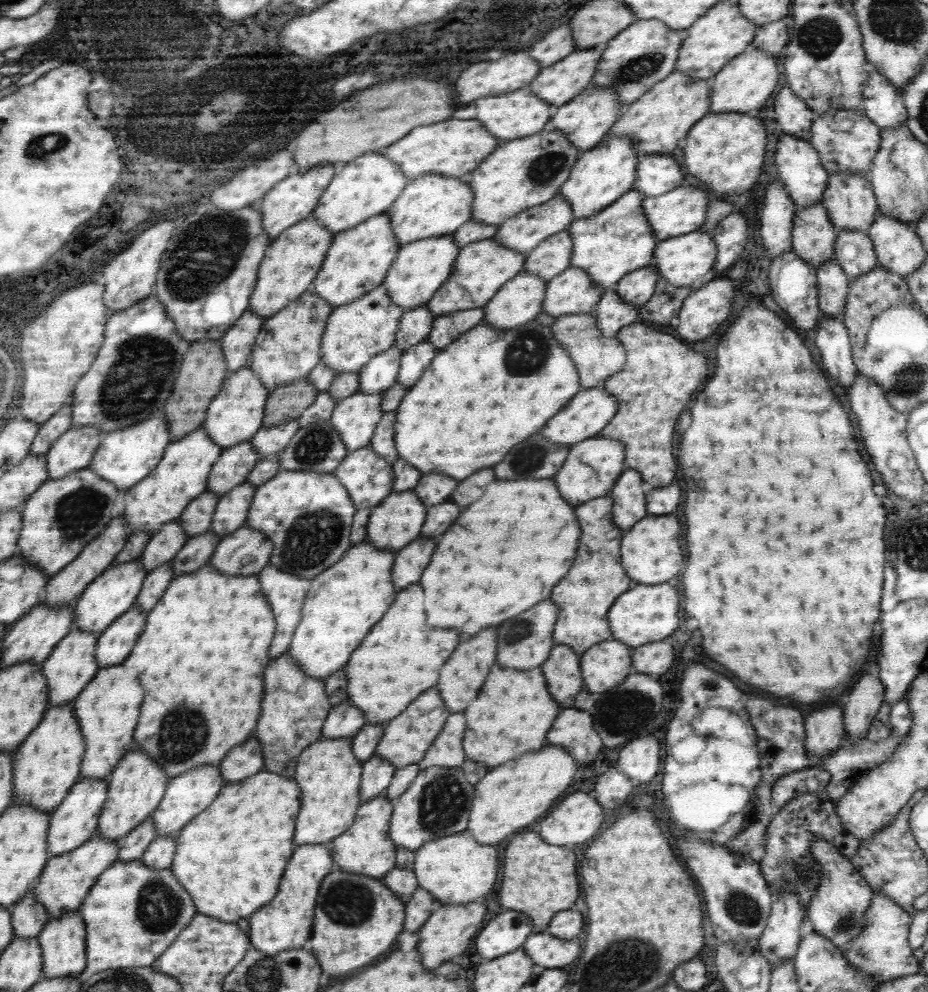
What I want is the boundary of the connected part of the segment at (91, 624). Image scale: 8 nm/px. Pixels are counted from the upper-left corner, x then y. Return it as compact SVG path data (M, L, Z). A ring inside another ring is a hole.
M137 557L124 564L107 567L96 580L92 580L84 592L74 602L74 627L82 632L90 632L97 637L106 630L124 612L135 606L136 597L143 587L146 570L142 566L141 558Z

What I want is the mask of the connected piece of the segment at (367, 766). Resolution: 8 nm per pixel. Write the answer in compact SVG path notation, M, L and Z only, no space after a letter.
M374 754L363 764L360 781L360 801L365 801L386 796L385 788L392 782L395 769Z

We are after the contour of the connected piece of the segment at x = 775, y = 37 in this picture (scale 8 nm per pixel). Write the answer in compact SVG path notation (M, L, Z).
M789 17L776 20L776 22L768 22L762 26L756 26L754 29L754 38L751 45L756 50L762 52L770 52L776 57L782 50L789 39Z

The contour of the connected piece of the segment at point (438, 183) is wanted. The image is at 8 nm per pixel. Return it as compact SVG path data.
M424 174L407 182L400 196L386 210L390 226L400 247L414 240L455 234L457 230L471 219L474 194L467 182L458 178L446 178L438 174Z

